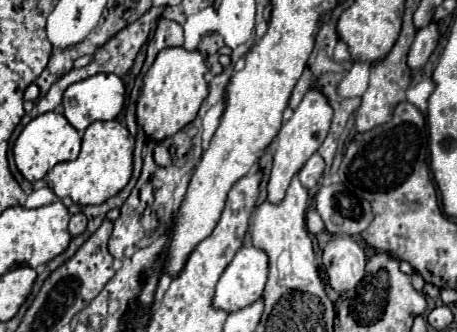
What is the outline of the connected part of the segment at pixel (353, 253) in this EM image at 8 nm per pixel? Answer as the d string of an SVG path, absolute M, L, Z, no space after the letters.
M331 237L323 249L323 267L335 291L355 289L365 277L365 253L353 237Z

